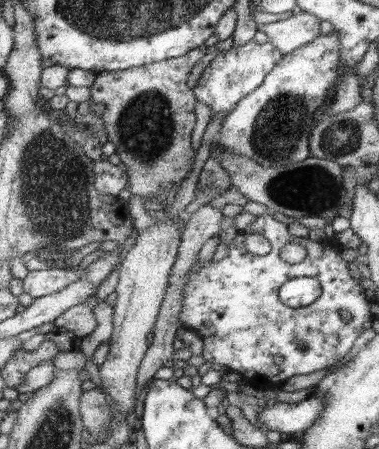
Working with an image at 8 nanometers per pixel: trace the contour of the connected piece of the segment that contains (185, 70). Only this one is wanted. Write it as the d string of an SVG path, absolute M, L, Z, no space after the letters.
M207 45L195 47L181 57L167 59L143 65L141 67L103 72L96 74L88 99L89 111L101 118L108 141L116 147L114 153L125 165L129 183L126 185L133 195L146 199L154 197L159 200L172 198L181 185L183 179L191 173L196 151L191 148L191 133L195 127L195 103L198 99L194 90L187 86L191 68L208 52Z

